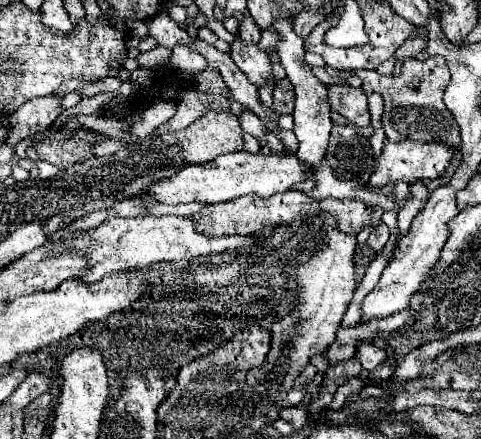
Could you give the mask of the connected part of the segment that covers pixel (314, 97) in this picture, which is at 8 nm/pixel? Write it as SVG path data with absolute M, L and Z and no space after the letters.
M281 16L277 22L273 22L273 28L281 34L281 40L277 44L277 52L281 58L281 64L287 70L287 78L291 80L291 84L295 86L295 110L293 110L293 118L295 118L295 136L299 138L299 150L297 150L297 158L301 158L301 162L305 162L305 166L317 166L317 162L321 162L321 158L325 156L325 148L327 148L327 140L329 140L329 132L333 128L331 122L331 108L327 106L327 88L323 84L319 84L319 80L311 74L309 64L305 62L305 40L299 38L291 28L293 28L293 20L289 16Z

